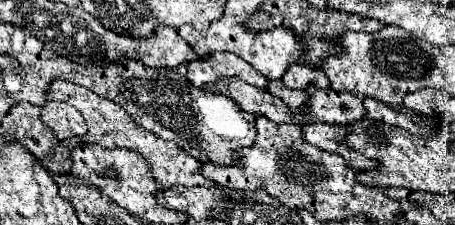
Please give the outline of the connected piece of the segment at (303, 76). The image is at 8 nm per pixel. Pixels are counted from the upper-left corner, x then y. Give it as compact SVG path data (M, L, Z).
M291 65L281 81L289 89L305 89L311 85L313 89L329 89L329 79L321 73L321 69L309 69L305 65Z

